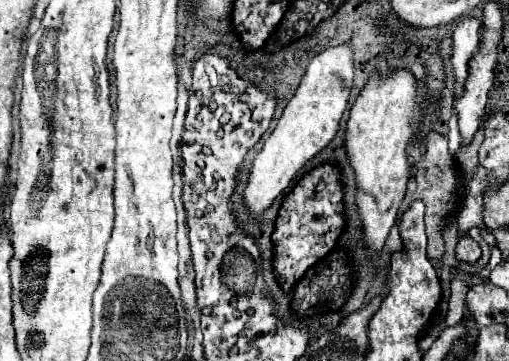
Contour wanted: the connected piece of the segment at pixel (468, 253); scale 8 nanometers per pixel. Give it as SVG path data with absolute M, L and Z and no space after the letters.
M470 237L466 239L460 239L458 241L458 247L456 247L456 257L460 261L466 261L466 263L476 263L478 257L480 257L480 245L476 241L472 241Z

